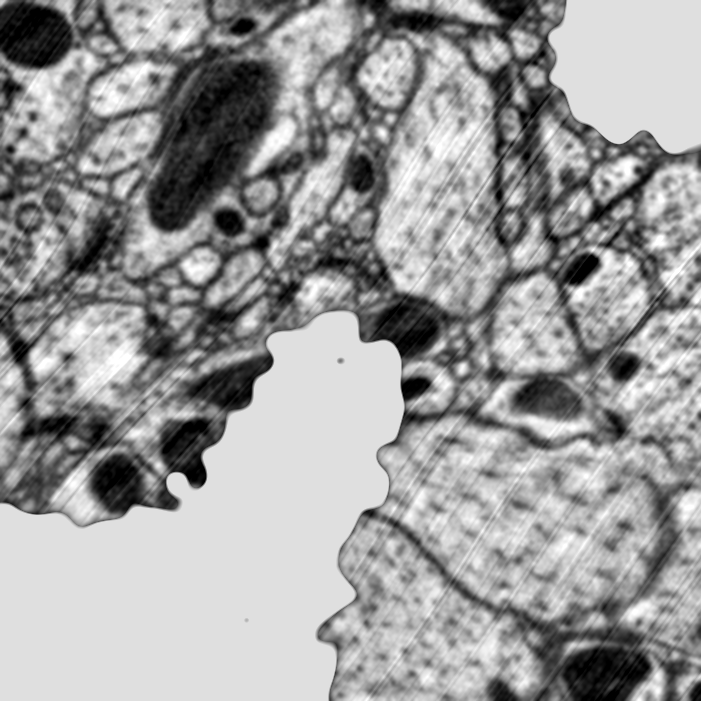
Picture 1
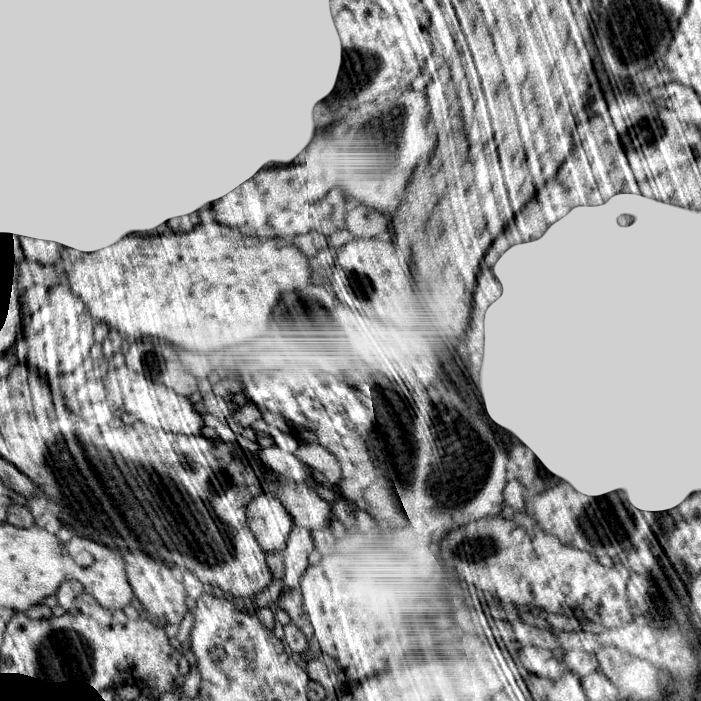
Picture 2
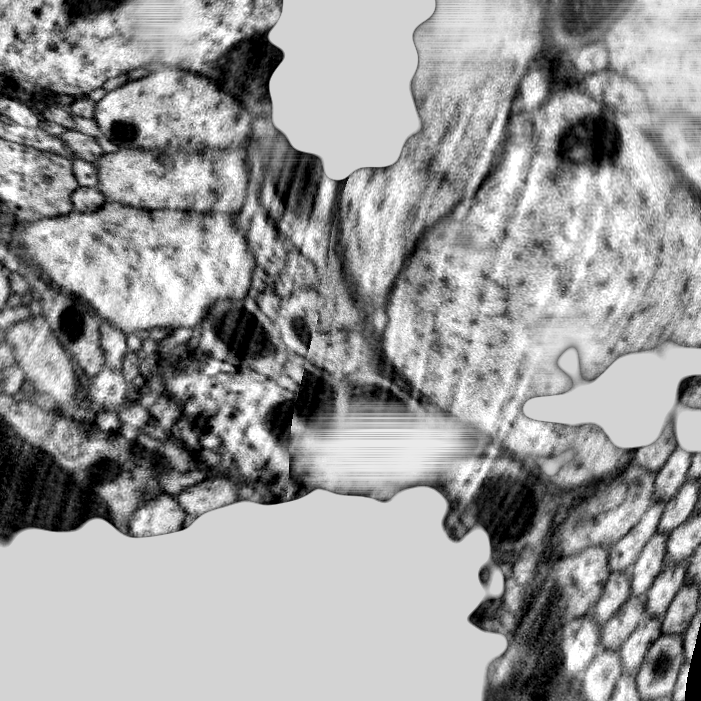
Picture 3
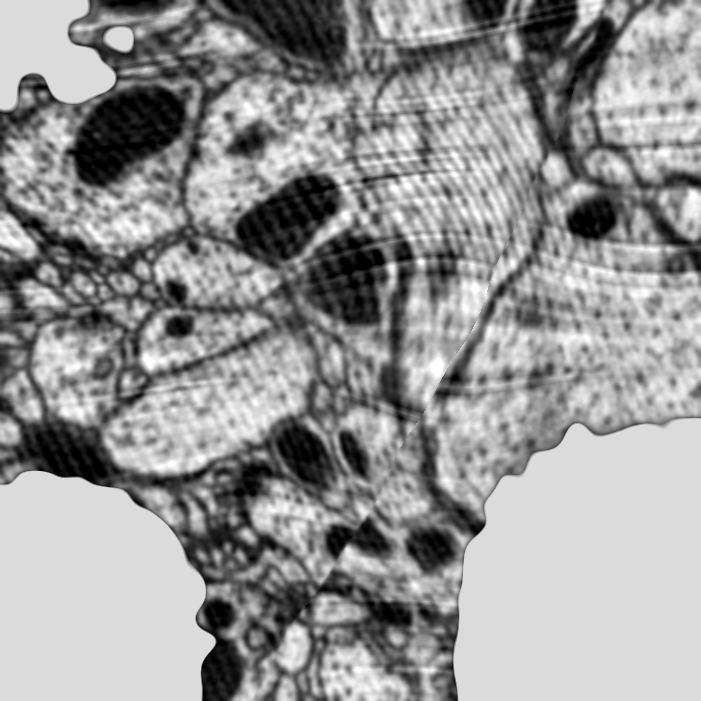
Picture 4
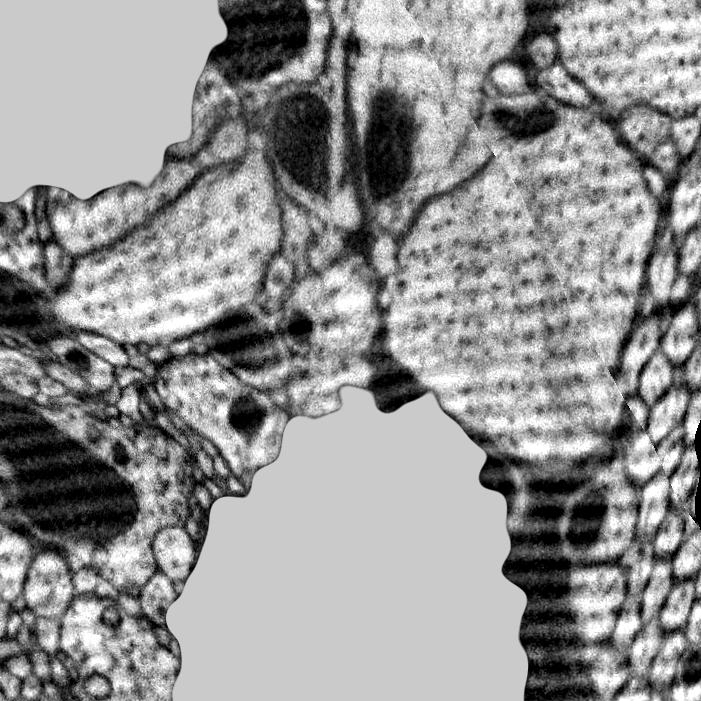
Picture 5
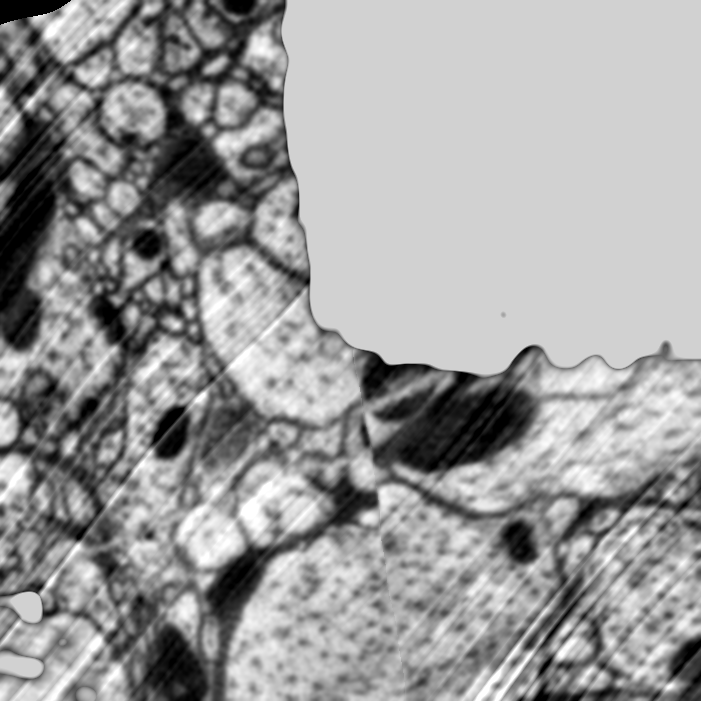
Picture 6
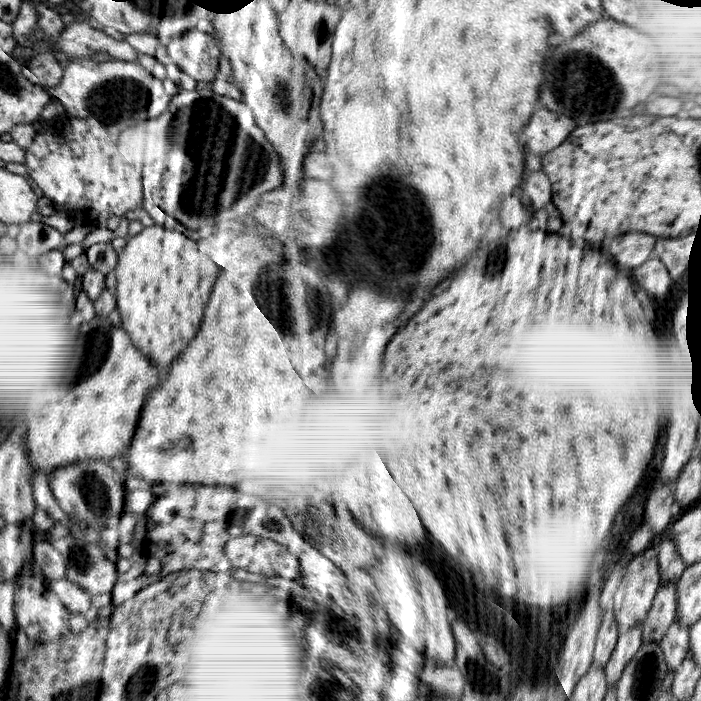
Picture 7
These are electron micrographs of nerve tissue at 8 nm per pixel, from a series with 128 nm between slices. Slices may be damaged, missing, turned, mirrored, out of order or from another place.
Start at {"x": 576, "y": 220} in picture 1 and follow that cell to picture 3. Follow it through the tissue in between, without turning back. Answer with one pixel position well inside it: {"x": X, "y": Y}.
{"x": 41, "y": 141}

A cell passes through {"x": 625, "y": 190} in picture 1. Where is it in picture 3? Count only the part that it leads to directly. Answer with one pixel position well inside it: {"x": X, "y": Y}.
{"x": 14, "y": 110}

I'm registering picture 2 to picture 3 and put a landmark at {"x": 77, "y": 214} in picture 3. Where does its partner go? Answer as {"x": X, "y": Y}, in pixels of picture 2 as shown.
{"x": 168, "y": 247}

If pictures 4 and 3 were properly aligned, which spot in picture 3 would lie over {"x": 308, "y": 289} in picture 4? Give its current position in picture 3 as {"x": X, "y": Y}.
{"x": 271, "y": 169}

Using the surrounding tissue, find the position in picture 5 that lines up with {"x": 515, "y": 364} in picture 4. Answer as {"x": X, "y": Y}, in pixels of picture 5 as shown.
{"x": 458, "y": 258}

